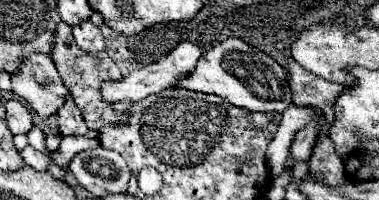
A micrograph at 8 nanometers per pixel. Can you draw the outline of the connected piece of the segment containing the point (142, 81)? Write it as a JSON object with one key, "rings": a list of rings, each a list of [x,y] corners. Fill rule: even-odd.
{"rings":[[[184,41],[184,43],[180,43],[176,49],[172,49],[168,55],[164,55],[162,61],[156,61],[156,63],[150,63],[150,65],[146,65],[146,67],[142,67],[142,69],[136,69],[136,71],[132,71],[130,75],[118,79],[118,81],[108,81],[108,83],[104,83],[104,87],[100,89],[100,95],[102,95],[102,99],[104,99],[106,103],[110,103],[110,105],[112,105],[112,103],[118,103],[118,101],[124,101],[124,99],[128,99],[128,101],[146,99],[146,97],[152,95],[152,93],[160,93],[162,89],[176,87],[176,79],[182,77],[182,75],[186,75],[188,71],[192,71],[192,69],[196,67],[196,61],[200,59],[200,55],[202,55],[200,45],[190,43],[190,41]]]}

